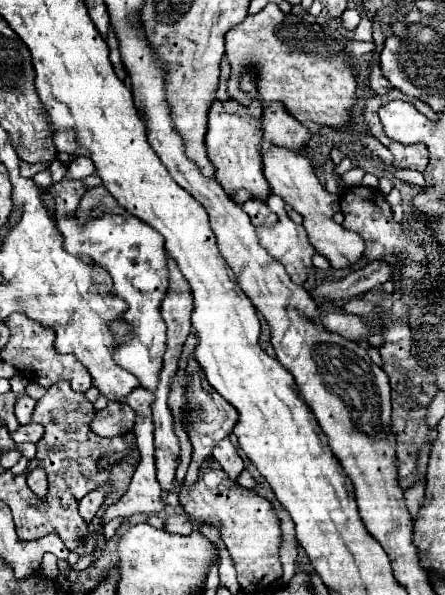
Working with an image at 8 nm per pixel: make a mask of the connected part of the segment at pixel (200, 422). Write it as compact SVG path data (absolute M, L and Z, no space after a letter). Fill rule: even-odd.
M200 371L194 373L191 378L190 393L188 393L188 399L190 399L190 409L188 409L188 423L186 423L186 431L188 431L188 437L190 437L190 443L194 447L194 455L192 455L192 463L190 463L190 469L186 473L186 483L192 485L194 479L196 479L196 473L200 469L200 465L212 455L212 449L216 447L218 441L226 439L234 425L238 423L238 411L222 397L218 395L216 391L206 391L204 387L204 375Z

